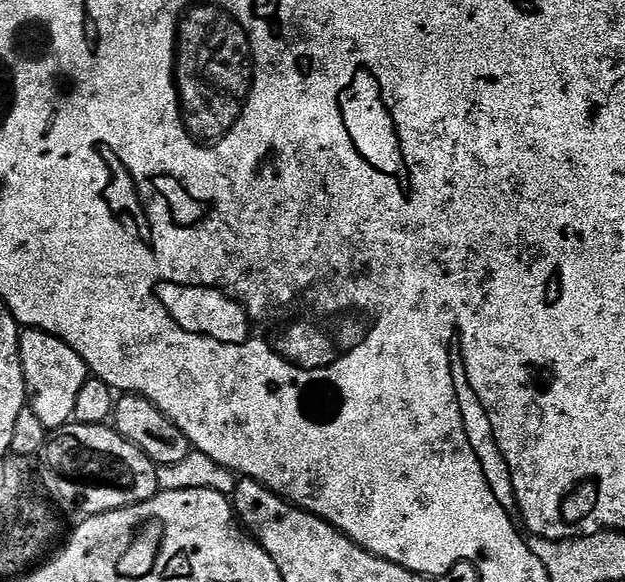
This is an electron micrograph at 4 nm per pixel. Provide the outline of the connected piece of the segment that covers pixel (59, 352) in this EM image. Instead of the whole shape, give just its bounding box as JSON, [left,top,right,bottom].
[19,329,89,432]

